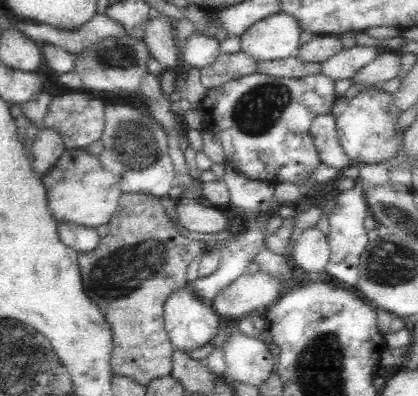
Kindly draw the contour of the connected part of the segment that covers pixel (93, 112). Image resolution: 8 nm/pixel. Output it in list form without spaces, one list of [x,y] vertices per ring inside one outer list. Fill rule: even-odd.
[[[87,90],[53,96],[48,106],[48,115],[36,127],[54,131],[63,139],[67,149],[80,149],[101,139],[105,125],[104,106],[100,98],[94,98],[93,94]]]

